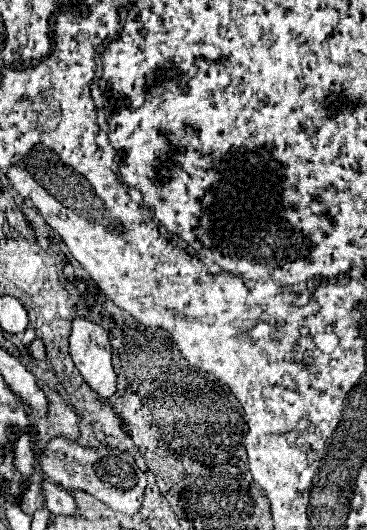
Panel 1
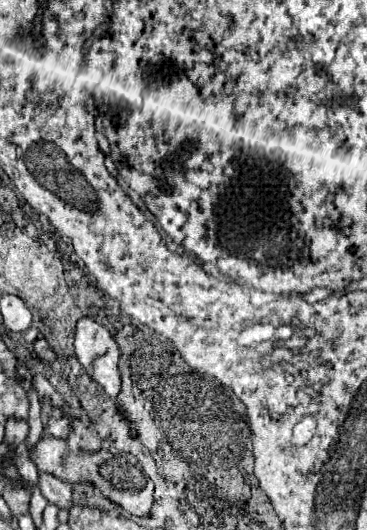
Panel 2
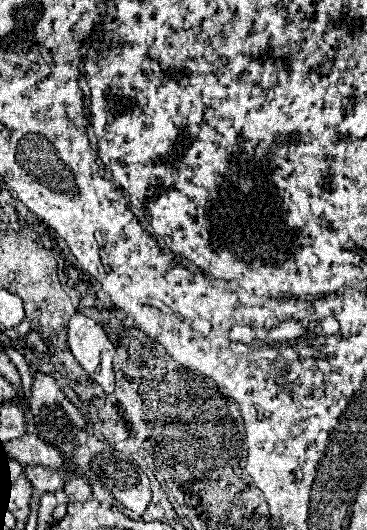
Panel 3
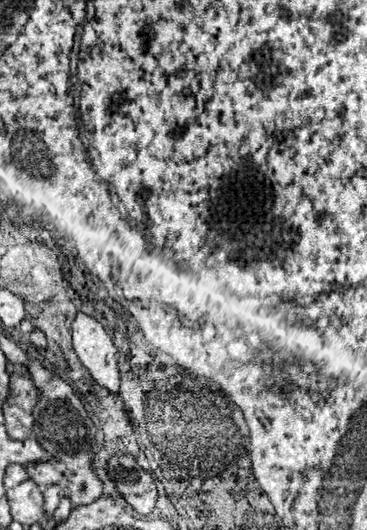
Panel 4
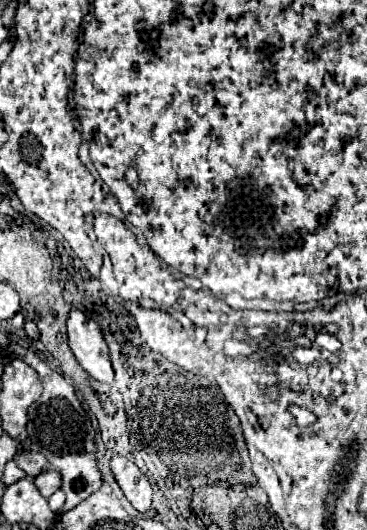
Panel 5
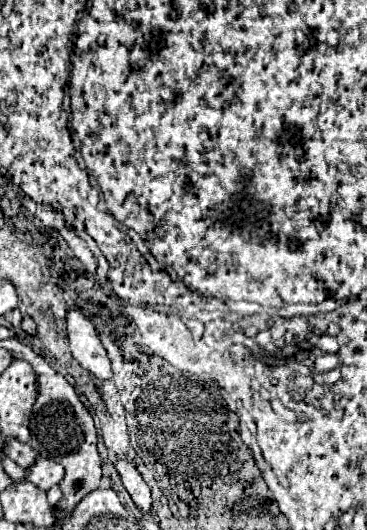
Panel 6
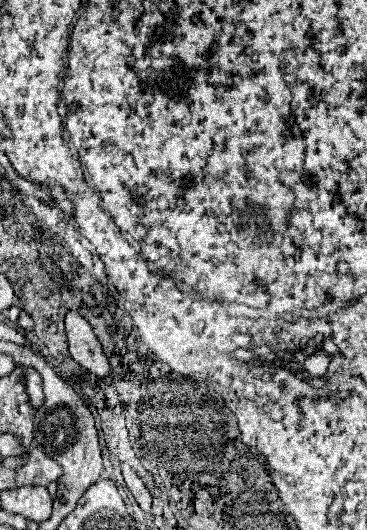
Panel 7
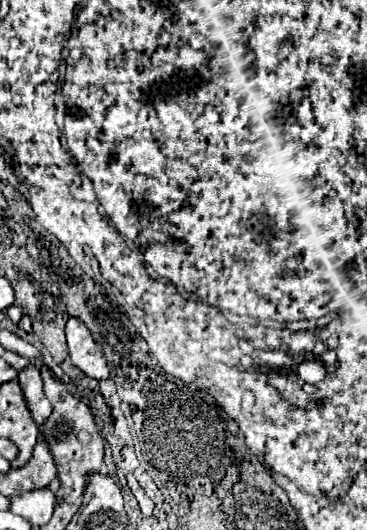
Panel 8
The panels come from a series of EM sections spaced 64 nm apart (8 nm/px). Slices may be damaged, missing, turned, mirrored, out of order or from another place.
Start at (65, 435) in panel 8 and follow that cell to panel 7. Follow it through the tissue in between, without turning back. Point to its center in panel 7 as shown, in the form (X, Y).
(65, 429)

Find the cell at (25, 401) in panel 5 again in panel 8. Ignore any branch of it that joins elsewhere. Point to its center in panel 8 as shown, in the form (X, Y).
(5, 413)

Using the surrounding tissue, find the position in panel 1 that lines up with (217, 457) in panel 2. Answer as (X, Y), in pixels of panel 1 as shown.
(211, 455)

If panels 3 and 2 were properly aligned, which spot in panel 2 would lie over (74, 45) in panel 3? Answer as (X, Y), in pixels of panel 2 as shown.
(68, 43)

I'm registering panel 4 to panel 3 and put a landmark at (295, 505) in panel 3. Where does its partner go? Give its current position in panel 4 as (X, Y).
(299, 507)

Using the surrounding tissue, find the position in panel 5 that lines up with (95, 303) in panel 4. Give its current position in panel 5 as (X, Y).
(91, 301)

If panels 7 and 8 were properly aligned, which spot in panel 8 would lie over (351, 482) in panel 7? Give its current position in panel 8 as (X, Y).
(353, 487)

